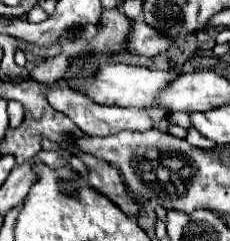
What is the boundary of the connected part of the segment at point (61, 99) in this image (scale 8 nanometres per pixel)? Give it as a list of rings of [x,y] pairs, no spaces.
[[[58,81],[56,85],[52,85],[46,91],[46,99],[56,111],[62,111],[64,115],[68,115],[86,135],[106,137],[106,135],[112,135],[112,133],[118,133],[118,131],[124,131],[124,129],[146,131],[146,129],[152,127],[152,117],[150,117],[148,111],[144,111],[144,109],[124,109],[124,107],[116,107],[116,105],[98,105],[92,99],[88,99],[86,95],[70,89],[64,81]]]

